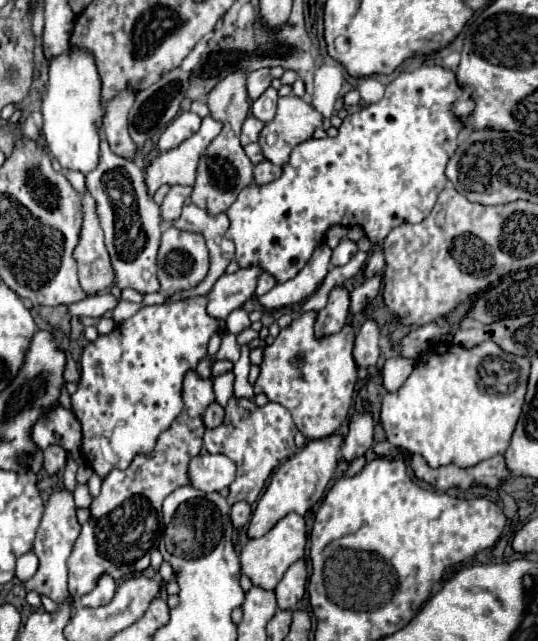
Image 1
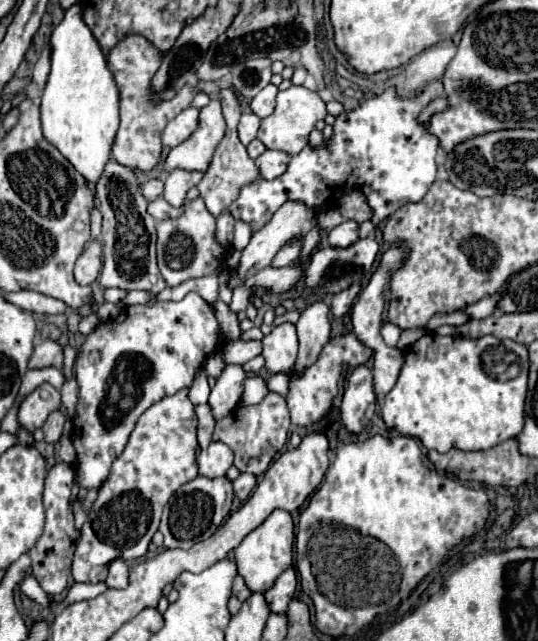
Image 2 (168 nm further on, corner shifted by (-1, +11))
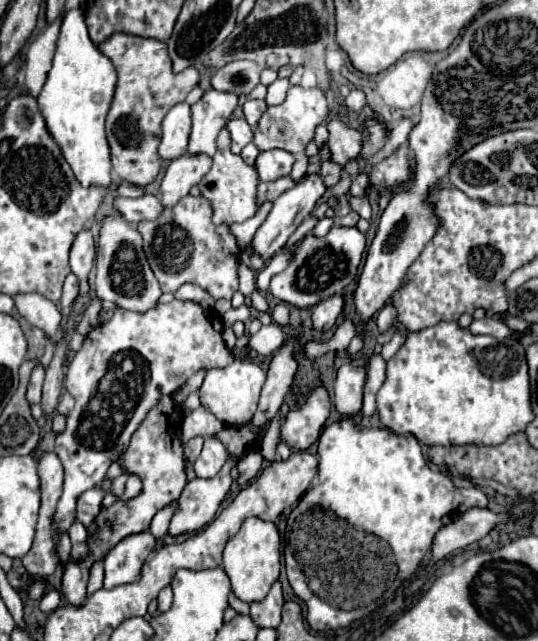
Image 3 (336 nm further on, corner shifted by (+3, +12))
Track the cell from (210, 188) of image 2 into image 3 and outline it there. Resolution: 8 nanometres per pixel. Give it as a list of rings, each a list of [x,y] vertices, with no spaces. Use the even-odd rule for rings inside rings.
[[[223,128],[221,134],[217,136],[217,152],[213,156],[213,166],[199,182],[201,194],[213,206],[213,222],[215,224],[245,222],[247,218],[255,216],[255,212],[259,208],[257,206],[257,170],[247,166],[241,160],[241,156],[235,156],[229,146],[231,146],[231,138],[229,138],[227,128]]]

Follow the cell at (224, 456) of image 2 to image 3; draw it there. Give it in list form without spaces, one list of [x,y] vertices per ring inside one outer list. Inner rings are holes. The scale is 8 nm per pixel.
[[[215,436],[205,438],[201,456],[195,462],[195,474],[199,478],[213,478],[225,464],[225,460],[227,460],[227,448],[223,446],[223,442]]]

